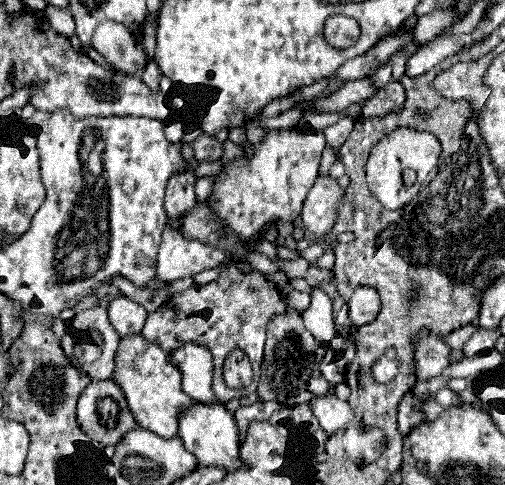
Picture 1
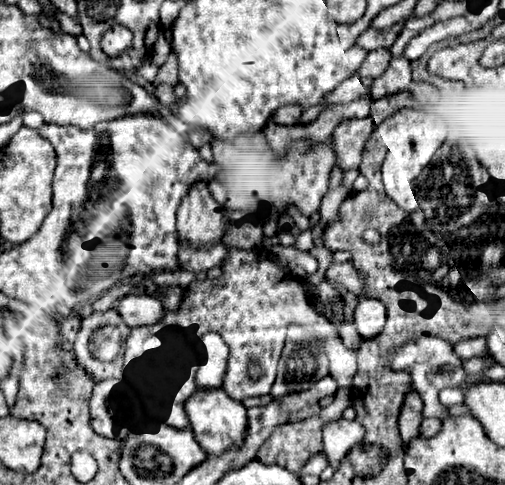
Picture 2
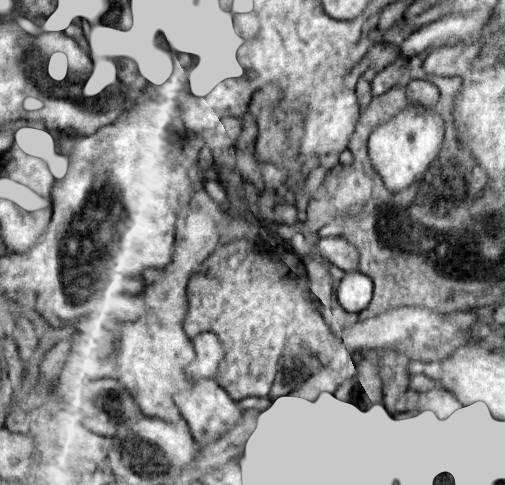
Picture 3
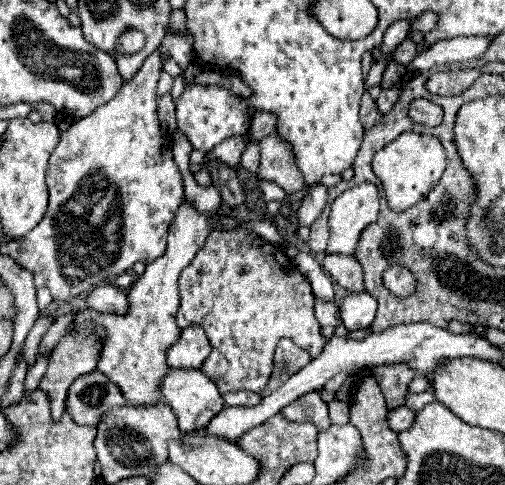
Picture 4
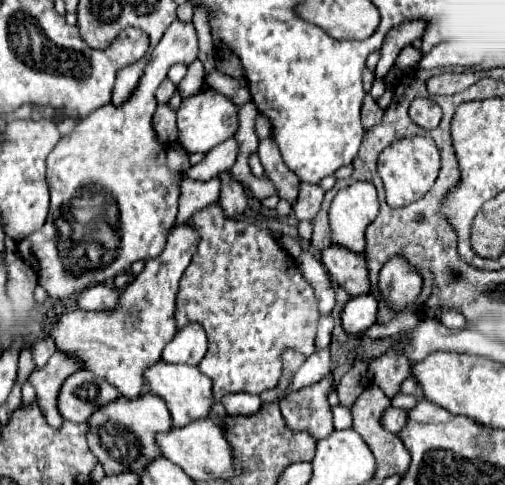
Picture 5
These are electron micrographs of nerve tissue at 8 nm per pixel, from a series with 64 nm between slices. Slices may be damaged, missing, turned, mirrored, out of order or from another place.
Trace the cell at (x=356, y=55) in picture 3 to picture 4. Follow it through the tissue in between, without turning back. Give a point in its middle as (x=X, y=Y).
(x=400, y=31)

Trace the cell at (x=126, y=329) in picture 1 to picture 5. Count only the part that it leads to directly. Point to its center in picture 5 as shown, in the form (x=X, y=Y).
(x=103, y=297)

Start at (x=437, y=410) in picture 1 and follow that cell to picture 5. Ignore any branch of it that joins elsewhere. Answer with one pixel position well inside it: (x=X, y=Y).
(x=396, y=419)

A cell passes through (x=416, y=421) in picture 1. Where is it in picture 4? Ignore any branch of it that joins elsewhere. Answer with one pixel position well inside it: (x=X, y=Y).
(x=394, y=380)

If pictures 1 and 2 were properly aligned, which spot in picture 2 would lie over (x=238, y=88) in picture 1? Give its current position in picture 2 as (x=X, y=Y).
(x=255, y=85)

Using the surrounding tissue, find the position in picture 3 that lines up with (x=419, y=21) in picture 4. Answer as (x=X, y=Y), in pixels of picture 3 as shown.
(x=415, y=2)

